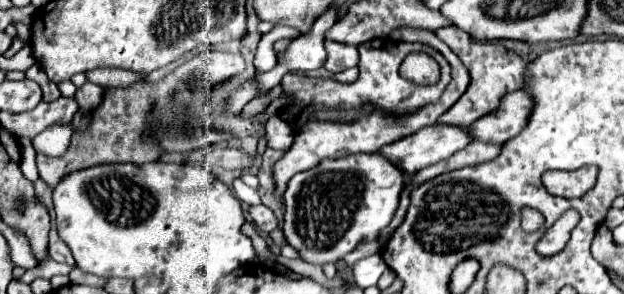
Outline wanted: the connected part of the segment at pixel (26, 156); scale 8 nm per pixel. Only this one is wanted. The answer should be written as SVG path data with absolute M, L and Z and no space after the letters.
M16 138L18 146L22 146L22 172L28 180L36 182L38 180L38 170L36 170L36 152L32 146L32 140L26 138Z

